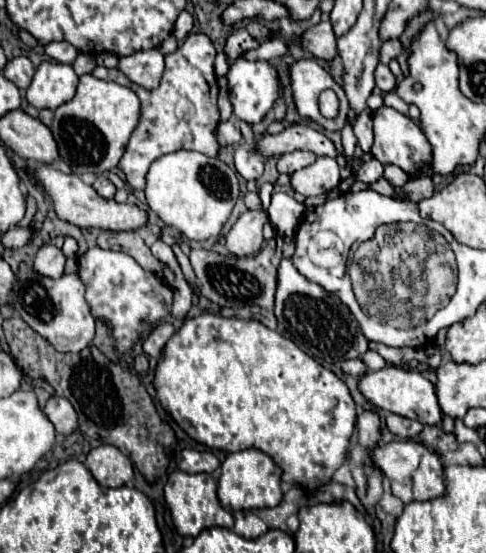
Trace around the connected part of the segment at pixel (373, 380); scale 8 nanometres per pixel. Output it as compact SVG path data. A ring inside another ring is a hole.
M388 365L380 371L364 375L360 379L360 391L378 409L384 409L384 411L408 417L408 419L416 419L424 425L440 425L442 423L442 411L436 401L436 389L426 377L422 377L416 371L406 371L402 367Z

